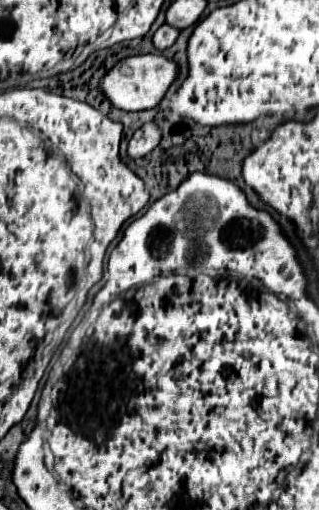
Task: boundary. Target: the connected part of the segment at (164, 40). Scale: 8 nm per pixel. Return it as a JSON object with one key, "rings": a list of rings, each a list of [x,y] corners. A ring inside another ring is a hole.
{"rings":[[[164,23],[164,25],[154,33],[154,45],[156,45],[156,49],[164,51],[164,49],[172,47],[172,45],[176,43],[176,39],[178,39],[178,33],[180,33],[180,29],[170,27],[168,23]]]}

